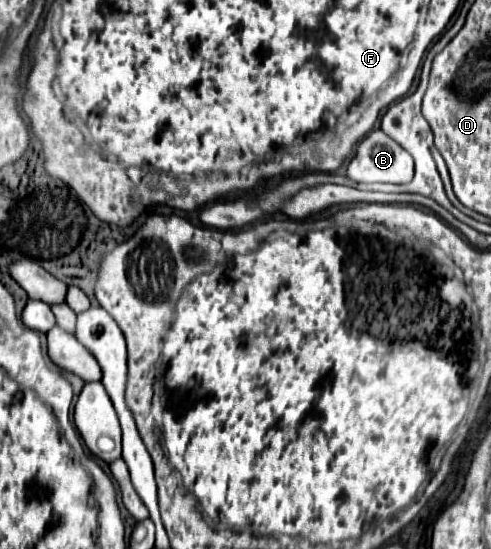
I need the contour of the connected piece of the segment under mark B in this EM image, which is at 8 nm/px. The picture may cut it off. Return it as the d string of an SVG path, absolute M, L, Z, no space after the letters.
M373 130L357 146L347 176L353 182L405 184L413 178L413 158L383 130Z

